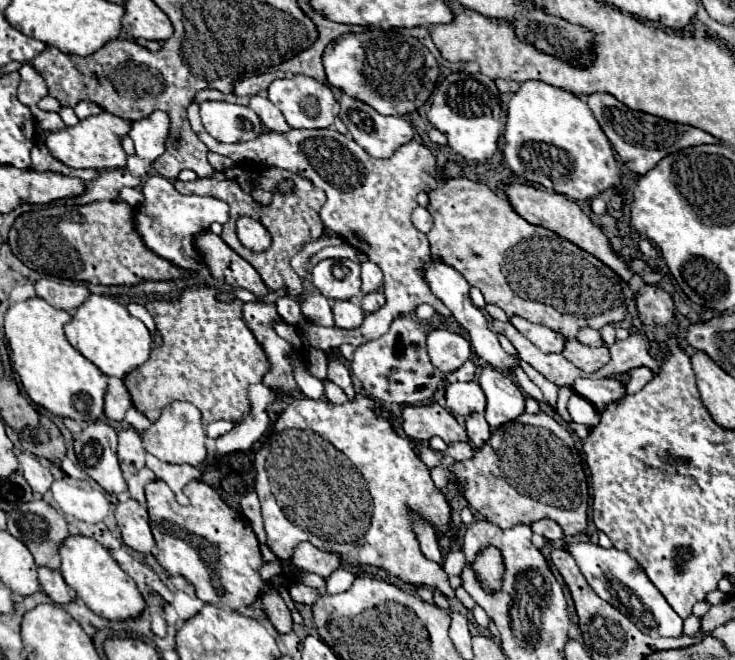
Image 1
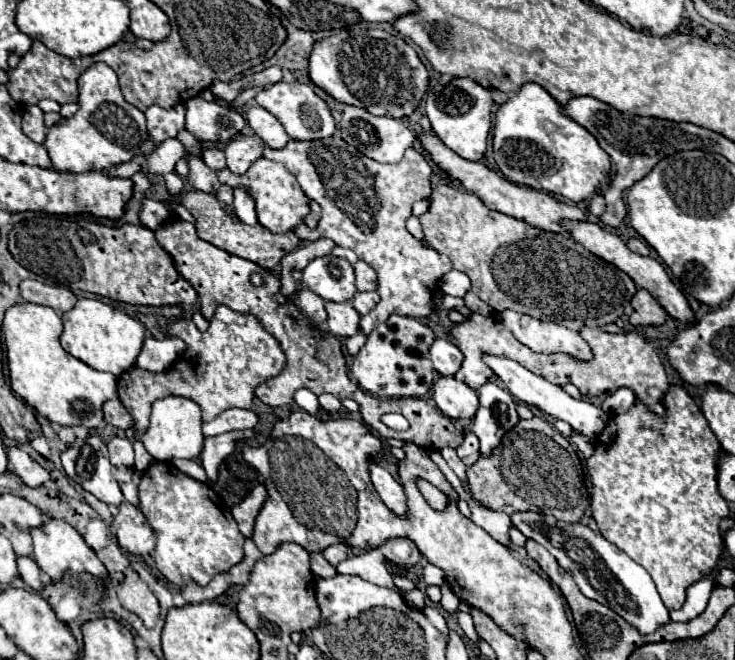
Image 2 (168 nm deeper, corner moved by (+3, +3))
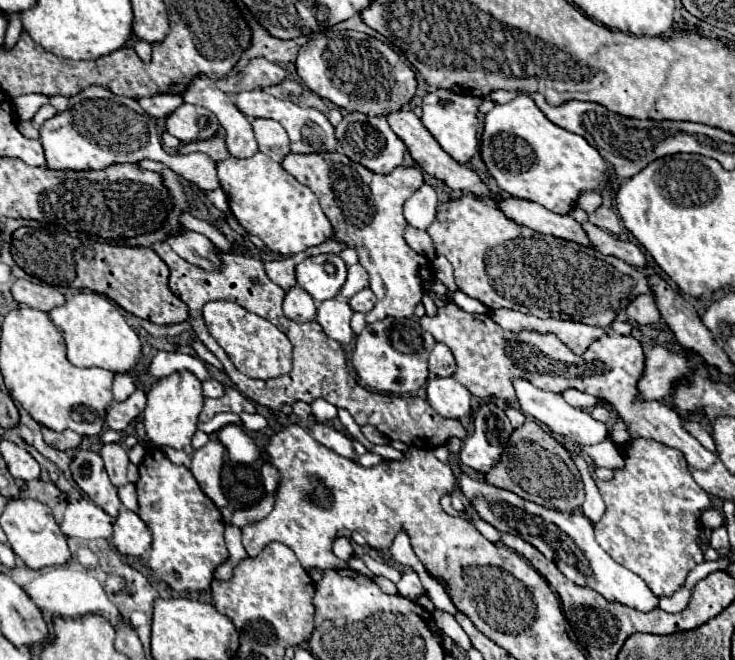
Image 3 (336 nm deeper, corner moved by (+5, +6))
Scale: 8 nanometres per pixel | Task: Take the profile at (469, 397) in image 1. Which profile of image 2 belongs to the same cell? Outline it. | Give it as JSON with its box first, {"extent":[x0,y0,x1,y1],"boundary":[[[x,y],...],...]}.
{"extent":[433,377,479,419],"boundary":[[[439,377],[433,383],[433,399],[439,411],[449,419],[473,419],[479,407],[477,391],[455,377]]]}

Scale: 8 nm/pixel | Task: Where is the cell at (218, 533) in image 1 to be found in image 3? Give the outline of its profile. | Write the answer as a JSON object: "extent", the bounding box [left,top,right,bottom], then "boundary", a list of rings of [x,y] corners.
{"extent":[137,450,229,592],"boundary":[[[147,450],[145,460],[139,464],[137,499],[139,504],[137,514],[143,518],[143,522],[149,526],[149,530],[153,534],[151,558],[149,558],[151,570],[177,592],[209,590],[215,568],[229,558],[229,550],[225,546],[225,536],[223,536],[225,522],[223,522],[219,508],[203,494],[197,480],[189,472],[189,468],[175,466],[173,462],[167,460],[167,456],[161,450]]]}

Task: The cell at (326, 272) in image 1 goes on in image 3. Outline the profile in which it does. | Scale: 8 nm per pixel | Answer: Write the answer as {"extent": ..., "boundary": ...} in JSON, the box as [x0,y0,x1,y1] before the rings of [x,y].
{"extent":[297,254,347,302],"boundary":[[[337,254],[309,256],[297,266],[297,284],[305,288],[317,302],[335,298],[345,280],[347,266]]]}

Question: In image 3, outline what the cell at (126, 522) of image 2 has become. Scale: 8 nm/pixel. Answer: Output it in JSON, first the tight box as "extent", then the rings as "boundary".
{"extent":[111,508,151,556],"boundary":[[[123,508],[113,522],[111,544],[125,556],[141,556],[151,548],[151,532],[137,512]]]}

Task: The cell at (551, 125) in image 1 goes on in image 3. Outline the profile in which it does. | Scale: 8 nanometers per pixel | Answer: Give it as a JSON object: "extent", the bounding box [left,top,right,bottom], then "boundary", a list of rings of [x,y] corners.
{"extent":[481,94,607,214],"boundary":[[[519,94],[485,114],[481,156],[501,190],[533,200],[557,214],[569,214],[579,194],[599,186],[599,178],[607,168],[607,162],[583,136],[553,124],[529,94]]]}

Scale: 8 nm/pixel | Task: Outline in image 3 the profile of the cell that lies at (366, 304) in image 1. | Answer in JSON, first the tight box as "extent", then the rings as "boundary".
{"extent":[349,288,375,312],"boundary":[[[365,288],[365,290],[359,290],[353,298],[349,298],[349,306],[355,310],[355,312],[369,312],[373,306],[375,306],[375,294],[371,288]]]}

